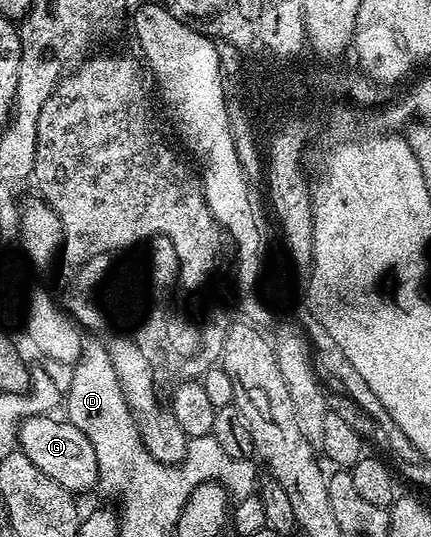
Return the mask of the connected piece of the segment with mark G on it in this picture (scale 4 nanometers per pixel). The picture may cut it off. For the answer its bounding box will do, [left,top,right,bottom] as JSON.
[19,415,100,496]

